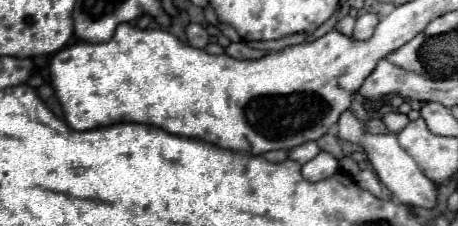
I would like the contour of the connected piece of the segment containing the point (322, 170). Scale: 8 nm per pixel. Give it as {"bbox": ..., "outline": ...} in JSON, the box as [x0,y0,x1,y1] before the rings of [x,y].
{"bbox":[302,152,338,182],"outline":[[[320,152],[316,158],[312,158],[306,164],[302,164],[302,176],[308,182],[324,180],[324,178],[336,174],[336,172],[338,172],[338,160],[328,152]]]}

